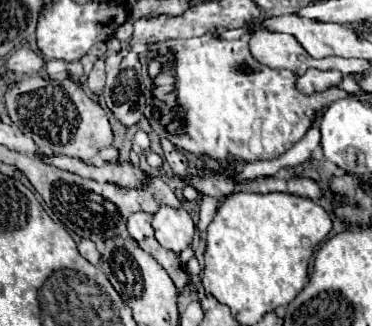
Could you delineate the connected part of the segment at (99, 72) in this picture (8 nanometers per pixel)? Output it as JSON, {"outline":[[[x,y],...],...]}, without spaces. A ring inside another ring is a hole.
{"outline":[[[96,61],[90,75],[88,75],[88,89],[94,93],[94,95],[100,95],[102,89],[104,89],[104,81],[106,81],[106,73],[104,73],[104,63],[102,61]]]}

